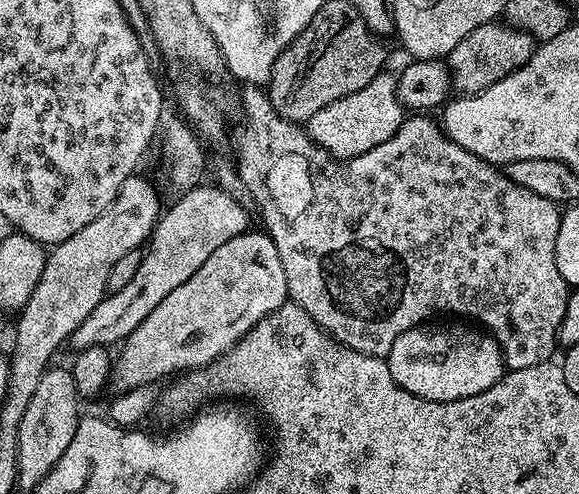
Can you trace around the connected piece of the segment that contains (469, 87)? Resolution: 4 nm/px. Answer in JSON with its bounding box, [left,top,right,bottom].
[446,22,538,96]

